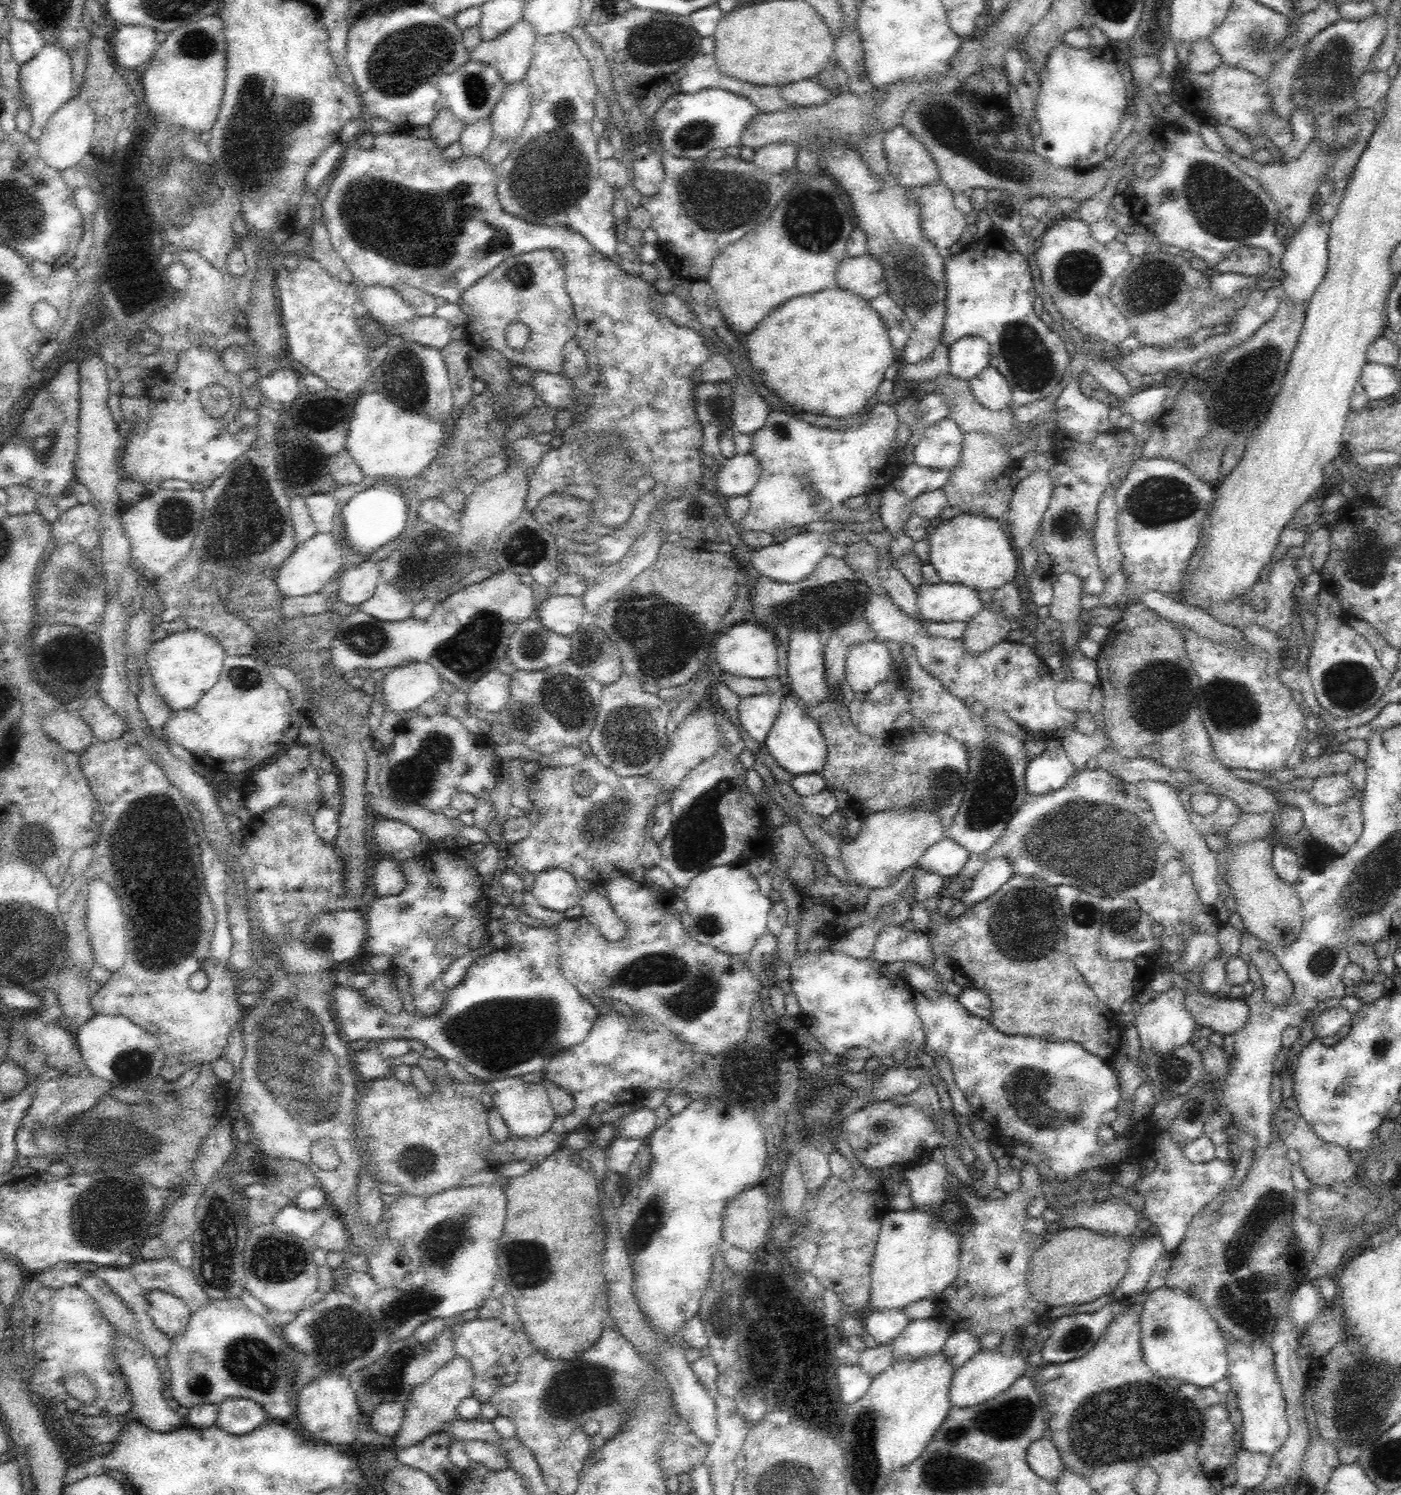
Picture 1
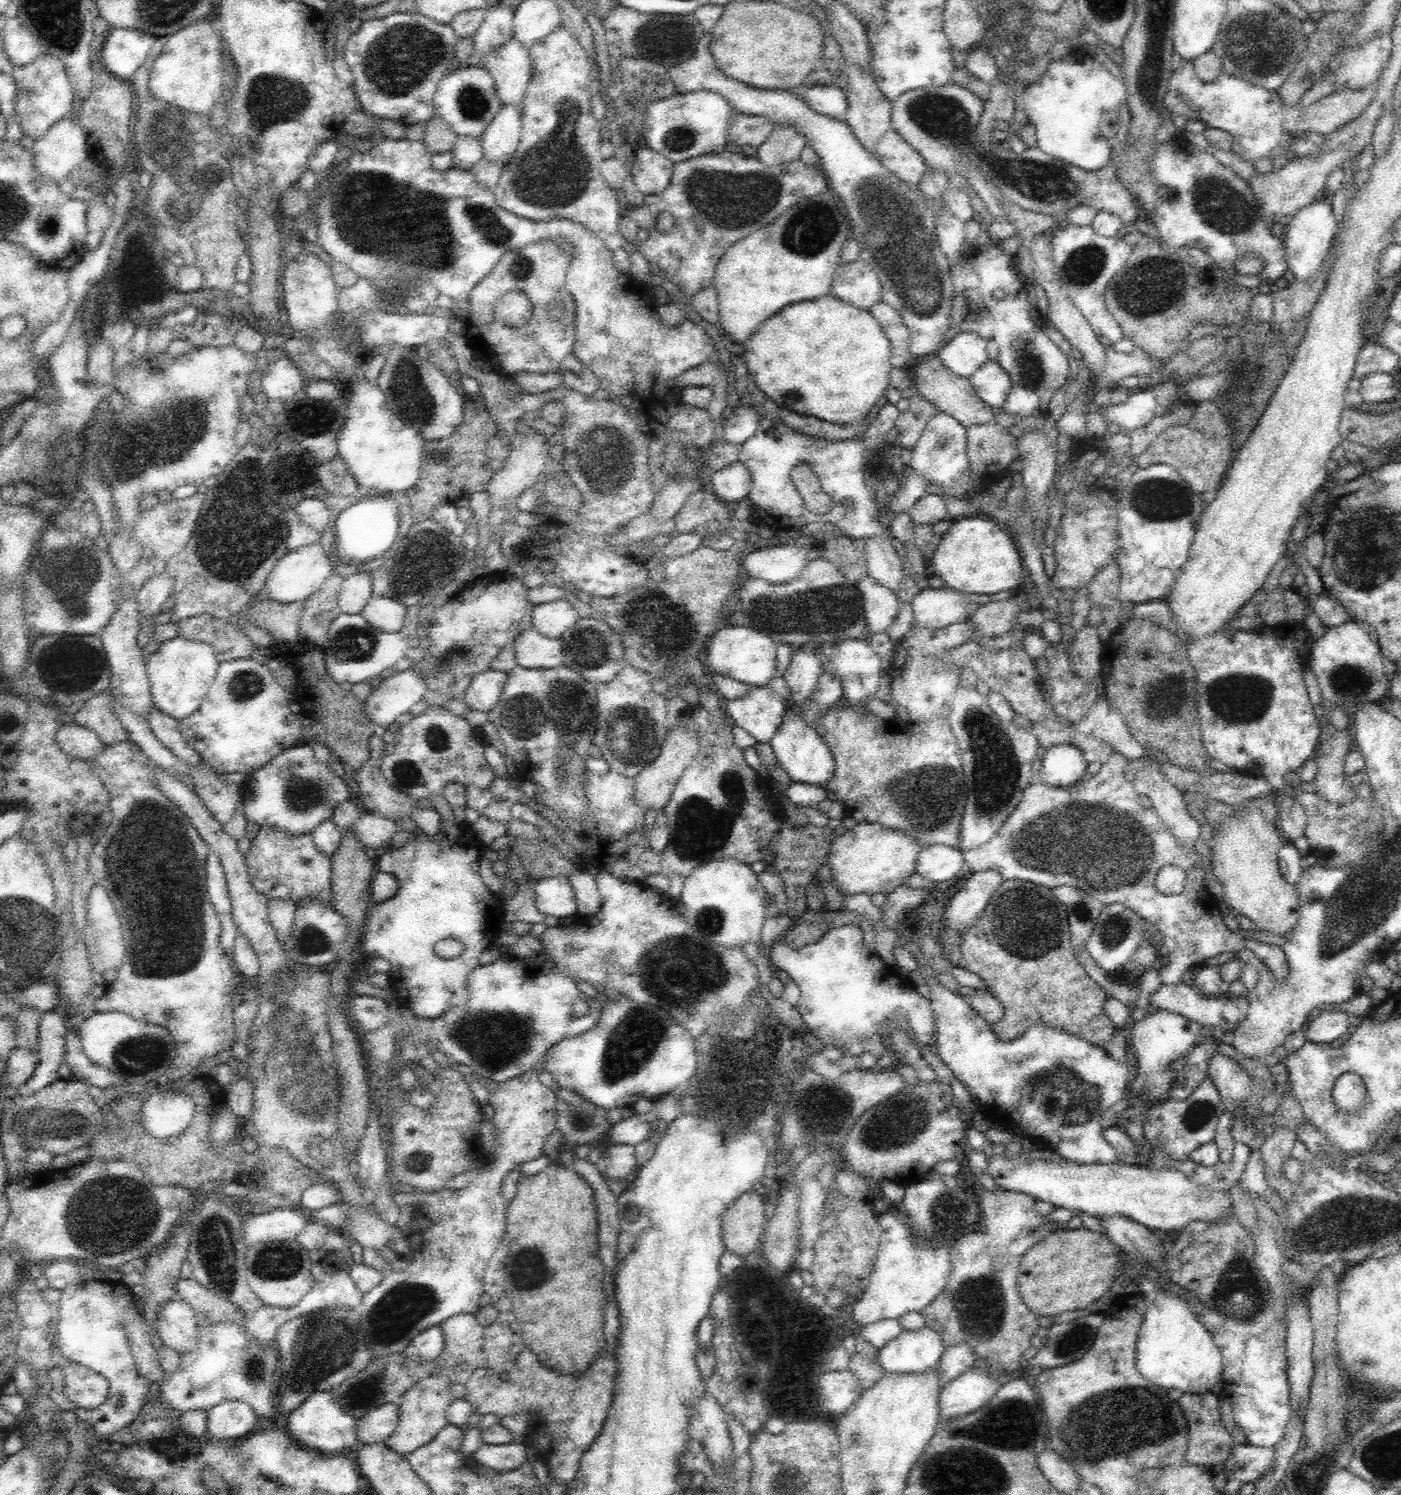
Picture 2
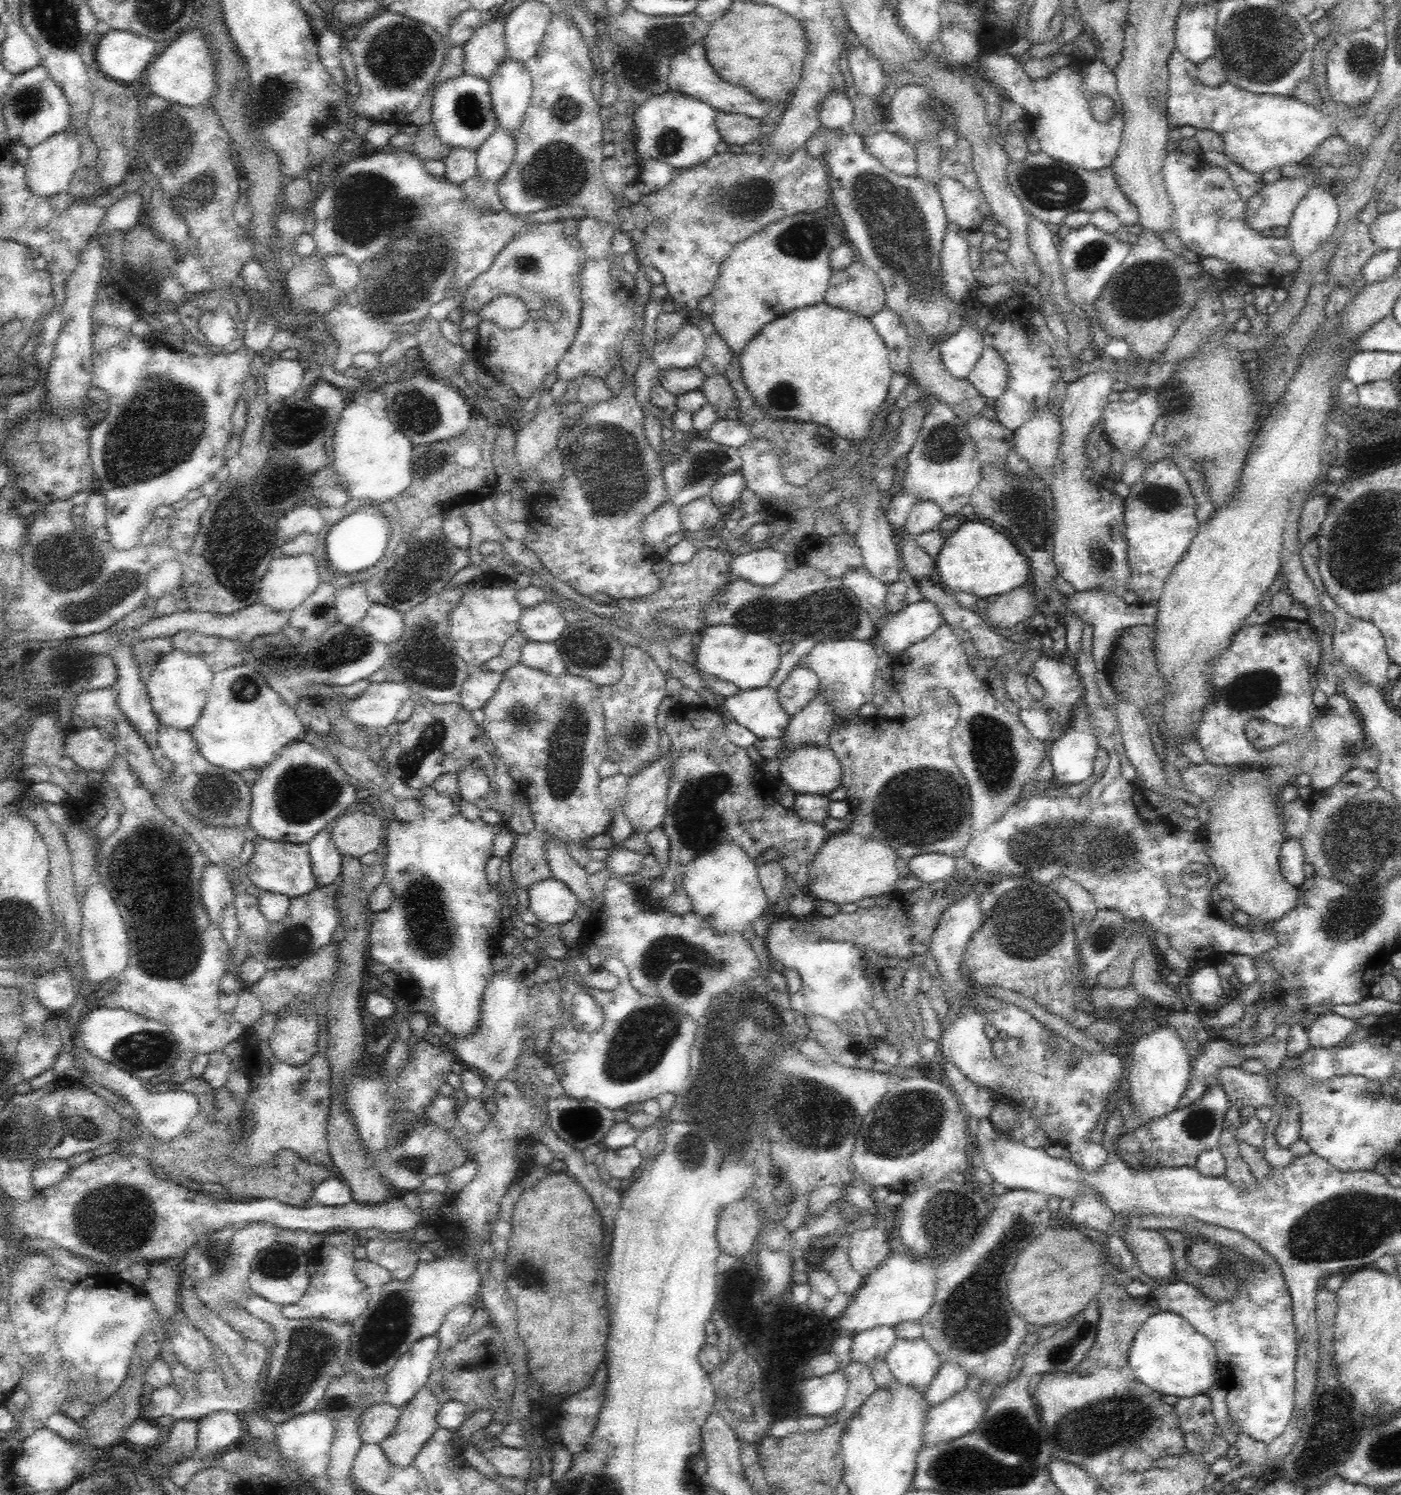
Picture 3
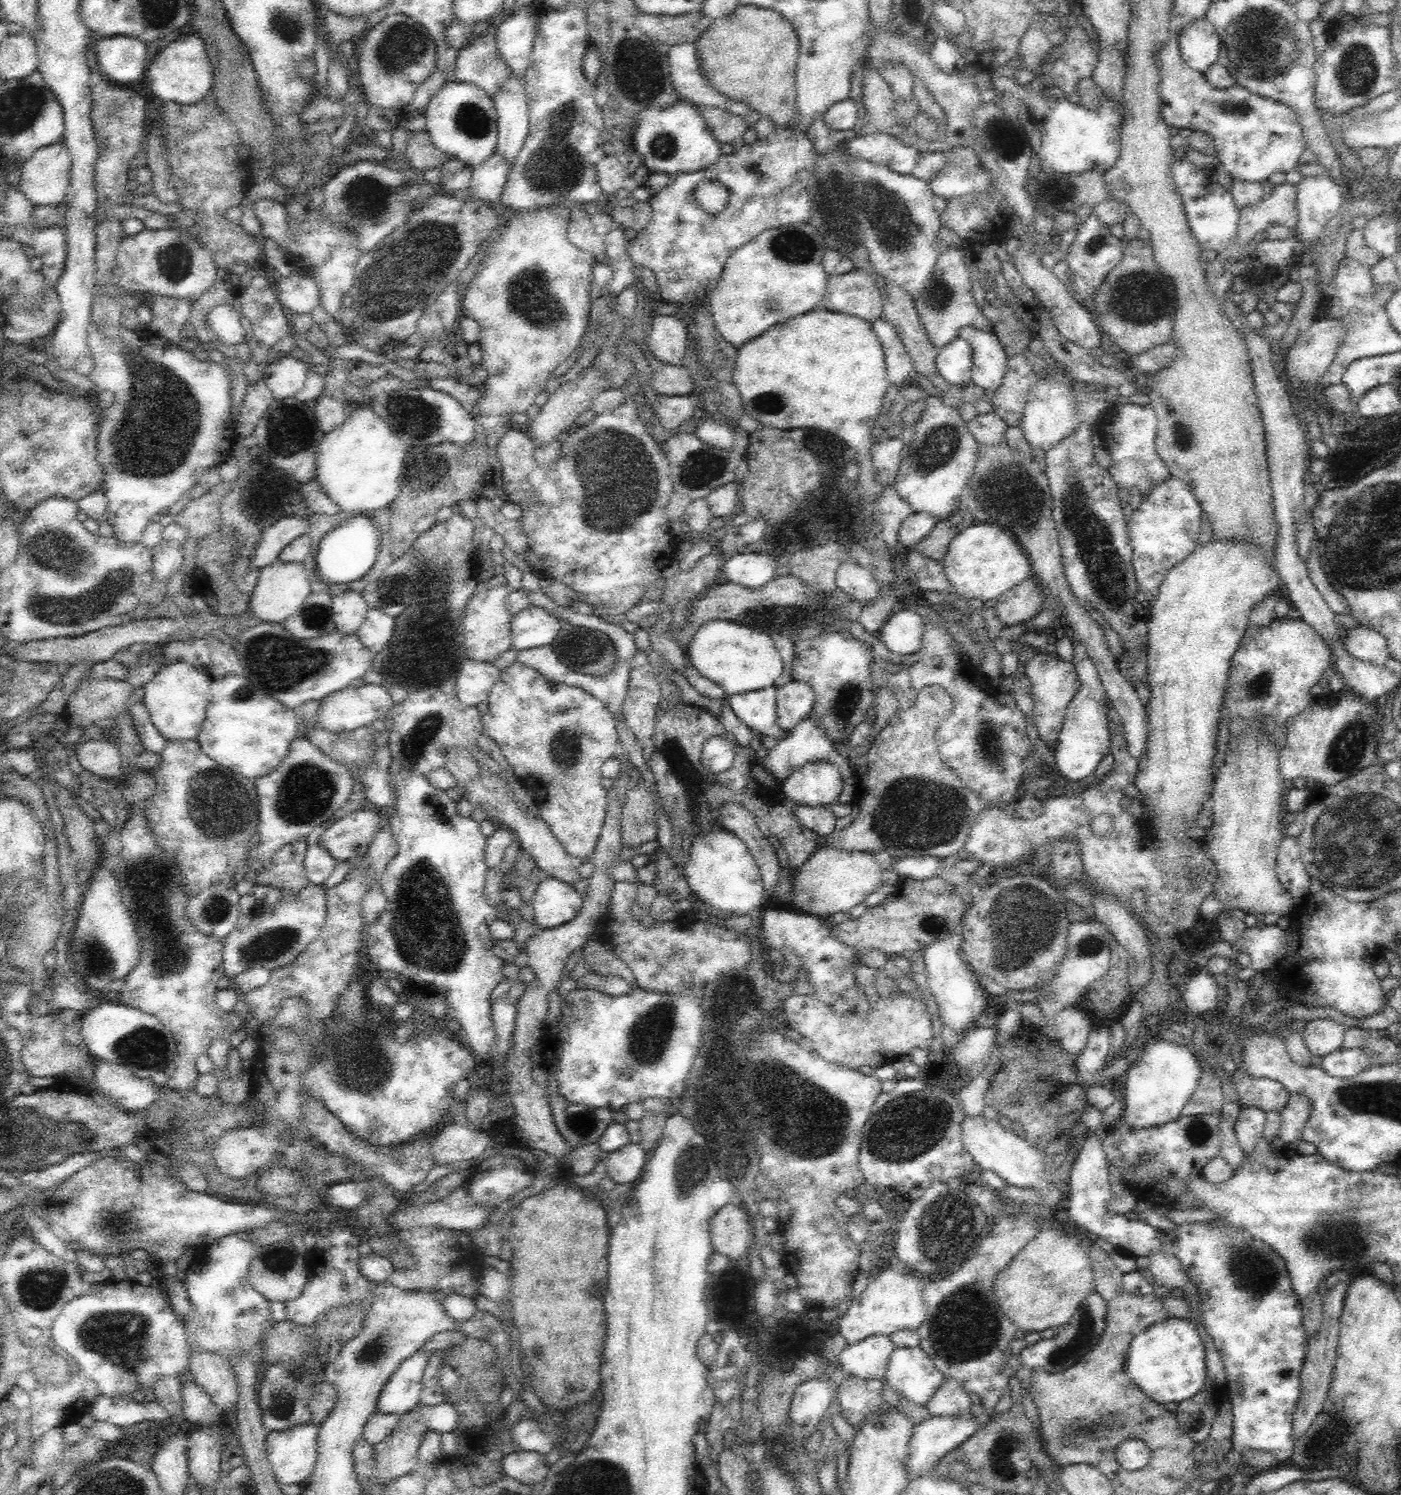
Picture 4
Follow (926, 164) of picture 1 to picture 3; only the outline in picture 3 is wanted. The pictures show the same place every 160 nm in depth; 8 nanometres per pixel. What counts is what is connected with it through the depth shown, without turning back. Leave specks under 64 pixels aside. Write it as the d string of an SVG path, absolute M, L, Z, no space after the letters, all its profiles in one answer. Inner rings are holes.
M878 131L864 138L864 149L873 154L890 172L914 176L917 171L915 143L897 133Z

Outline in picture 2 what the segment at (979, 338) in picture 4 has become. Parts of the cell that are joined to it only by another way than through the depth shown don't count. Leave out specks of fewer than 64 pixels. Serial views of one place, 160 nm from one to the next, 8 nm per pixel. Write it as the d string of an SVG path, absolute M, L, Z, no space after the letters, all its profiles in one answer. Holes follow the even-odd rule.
M990 358L969 376L969 382L976 395L992 409L1001 408L1012 389L1010 375Z

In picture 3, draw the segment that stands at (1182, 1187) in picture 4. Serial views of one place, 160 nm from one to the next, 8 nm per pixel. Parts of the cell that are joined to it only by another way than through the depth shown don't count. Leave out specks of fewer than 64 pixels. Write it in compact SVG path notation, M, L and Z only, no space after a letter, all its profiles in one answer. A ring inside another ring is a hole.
M1220 1085L1213 1086L1186 1108L1178 1107L1166 1116L1139 1124L1134 1132L1124 1133L1117 1140L1117 1146L1122 1151L1139 1154L1139 1164L1147 1169L1194 1167L1200 1154L1218 1149L1230 1105L1225 1090Z

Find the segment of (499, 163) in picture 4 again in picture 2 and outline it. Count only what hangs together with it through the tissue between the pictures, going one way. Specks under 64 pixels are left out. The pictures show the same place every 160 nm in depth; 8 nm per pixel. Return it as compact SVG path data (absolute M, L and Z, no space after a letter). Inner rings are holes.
M502 105L480 136L482 156L502 167L508 164L519 147L521 126L520 108Z

